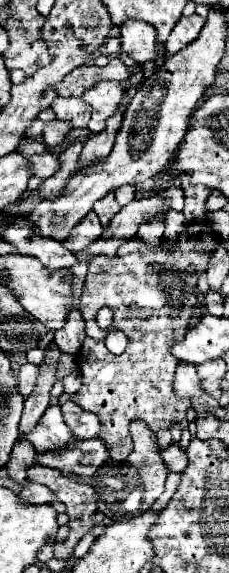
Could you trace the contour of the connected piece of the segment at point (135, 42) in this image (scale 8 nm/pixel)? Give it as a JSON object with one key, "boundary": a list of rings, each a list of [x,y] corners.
{"boundary":[[[129,20],[121,26],[121,50],[131,56],[135,62],[149,62],[159,60],[157,48],[157,34],[151,24]]]}

